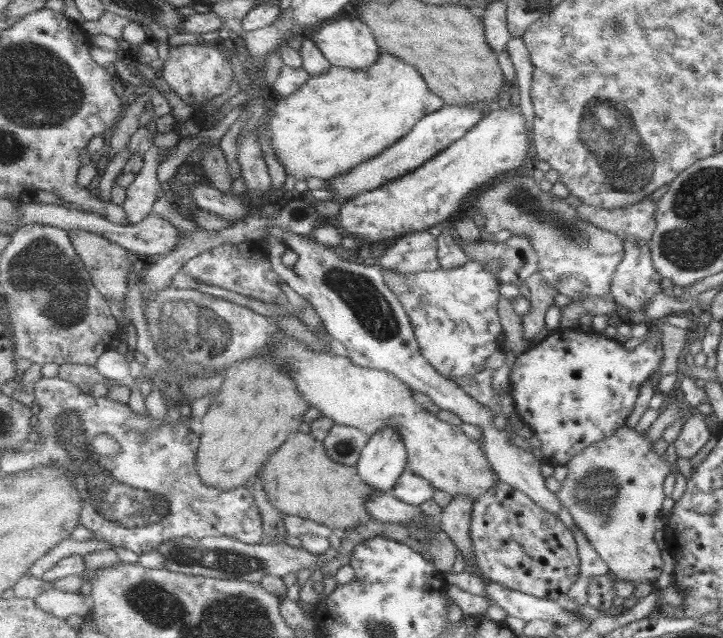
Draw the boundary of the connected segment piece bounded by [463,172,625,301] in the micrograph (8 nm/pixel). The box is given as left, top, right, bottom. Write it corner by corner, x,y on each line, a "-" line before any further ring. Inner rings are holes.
517,172
507,174
487,187
485,191
481,191
481,194
475,198
475,202
467,202
463,211
485,217
486,223
483,225
485,234
494,236
501,230
509,229
514,236
527,235
531,239
535,253
539,255
539,273
543,275
543,281
559,293
575,301
588,295
605,296
611,293
613,276
625,257
623,240
616,233
601,230
591,222
581,222
576,208
571,208
565,199
557,199
553,190
549,193
542,192
539,183
535,182
532,176
522,176

